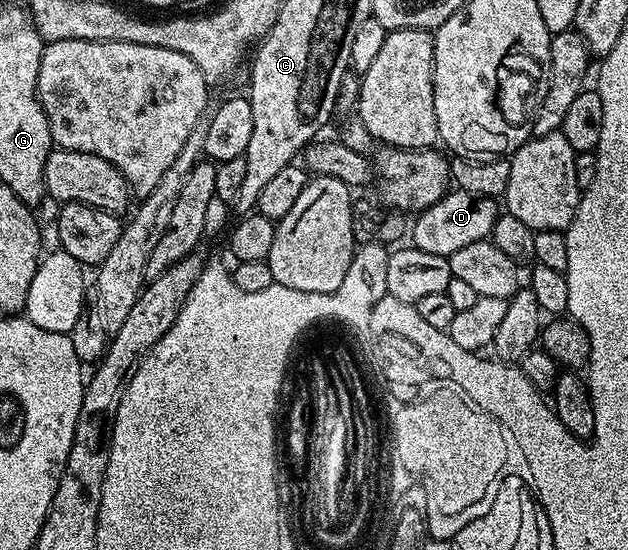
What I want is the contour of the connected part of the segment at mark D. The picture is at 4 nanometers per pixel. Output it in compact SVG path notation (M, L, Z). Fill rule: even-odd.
M460 188L447 191L439 201L432 203L432 207L422 210L413 218L413 248L448 259L460 251L460 247L468 247L468 243L487 240L499 215L500 205L493 197L472 195Z

